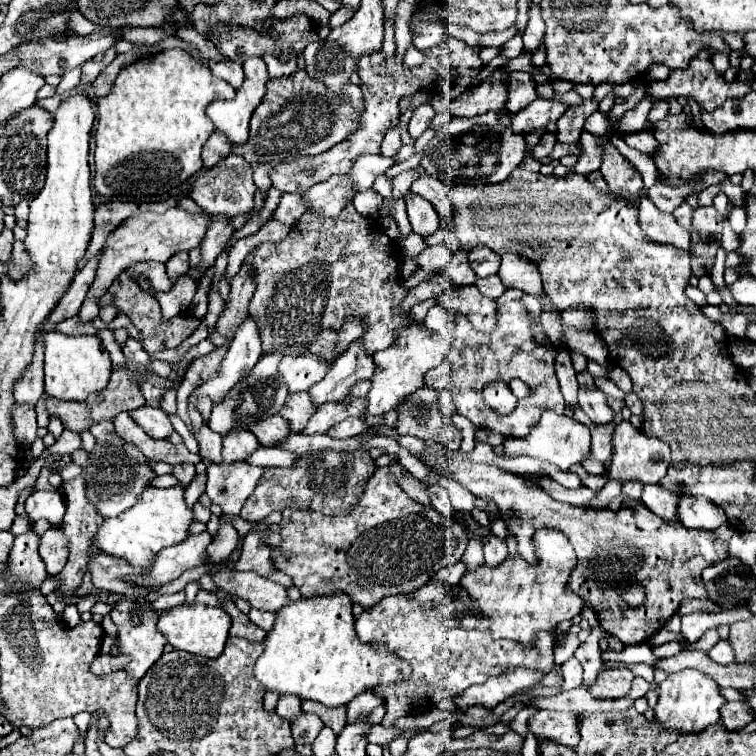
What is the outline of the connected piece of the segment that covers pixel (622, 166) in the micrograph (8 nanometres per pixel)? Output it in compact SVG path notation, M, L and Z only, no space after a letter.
M612 144L602 146L602 174L614 194L618 190L630 190L632 194L638 194L644 188L640 172Z

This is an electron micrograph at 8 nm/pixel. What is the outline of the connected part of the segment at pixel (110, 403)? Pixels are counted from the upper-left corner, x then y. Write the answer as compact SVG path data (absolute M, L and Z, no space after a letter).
M126 368L124 370L114 370L112 376L110 376L108 386L102 392L90 394L88 400L84 400L84 402L62 402L62 400L46 398L46 406L48 406L48 412L50 414L58 414L60 416L64 428L74 430L74 432L82 432L82 430L88 430L96 422L112 420L120 412L128 412L128 410L134 410L134 408L144 406L142 404L142 392L140 392L140 382L142 380L144 378L138 372L130 372Z

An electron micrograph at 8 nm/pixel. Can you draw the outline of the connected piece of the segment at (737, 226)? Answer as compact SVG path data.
M736 206L730 216L730 226L736 234L742 234L744 224L746 224L746 210L744 210L744 206Z

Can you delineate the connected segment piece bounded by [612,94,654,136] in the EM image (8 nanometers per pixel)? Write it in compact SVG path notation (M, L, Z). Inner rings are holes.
M650 94L644 96L638 104L620 118L617 125L612 126L613 133L620 136L624 132L641 131L645 126L653 102L654 99Z

